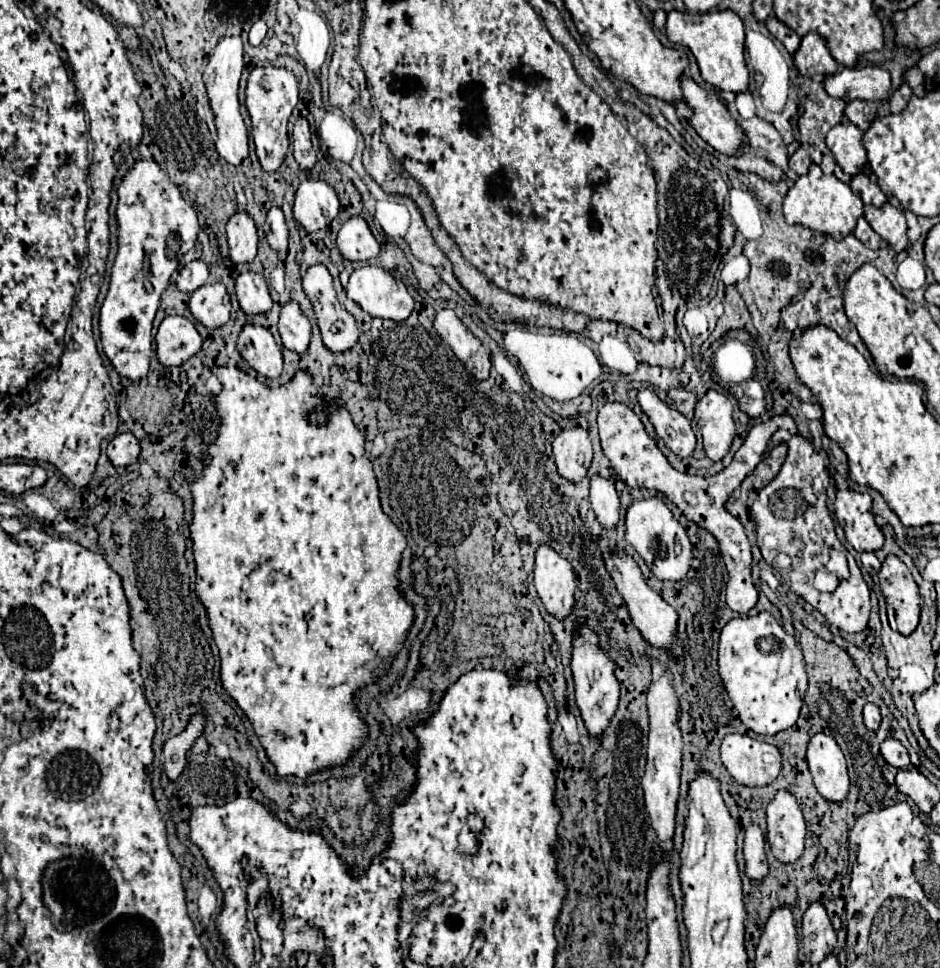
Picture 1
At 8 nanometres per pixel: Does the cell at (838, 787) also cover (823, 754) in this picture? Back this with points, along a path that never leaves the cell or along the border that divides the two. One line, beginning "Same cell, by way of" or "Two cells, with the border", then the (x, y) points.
Same cell, by way of (834, 771)

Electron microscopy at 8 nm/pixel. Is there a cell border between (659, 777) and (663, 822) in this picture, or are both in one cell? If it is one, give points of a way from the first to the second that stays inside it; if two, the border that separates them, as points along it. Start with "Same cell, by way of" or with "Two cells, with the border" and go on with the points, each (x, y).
Same cell, by way of (661, 800)

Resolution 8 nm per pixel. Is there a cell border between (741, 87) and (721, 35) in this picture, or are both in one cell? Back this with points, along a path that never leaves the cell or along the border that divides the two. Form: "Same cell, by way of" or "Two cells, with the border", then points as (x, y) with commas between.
Same cell, by way of (740, 79)

